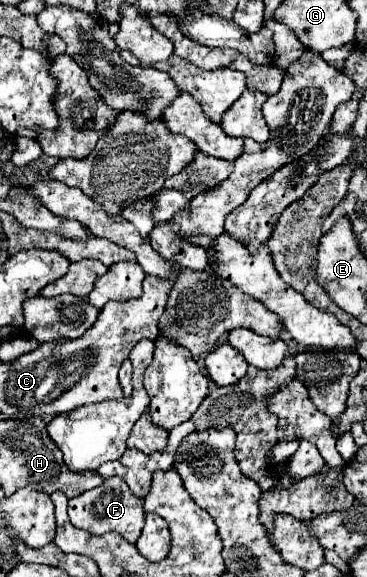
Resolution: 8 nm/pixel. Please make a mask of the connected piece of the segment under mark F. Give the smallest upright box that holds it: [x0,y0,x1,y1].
[69,477,145,543]

